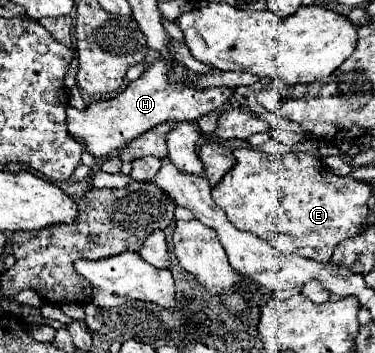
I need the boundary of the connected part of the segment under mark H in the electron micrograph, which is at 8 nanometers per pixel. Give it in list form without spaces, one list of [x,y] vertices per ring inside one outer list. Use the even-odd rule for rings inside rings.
[[[162,57],[152,61],[152,65],[144,71],[144,75],[130,85],[114,99],[108,101],[94,101],[88,109],[78,111],[72,105],[67,107],[66,126],[70,135],[76,141],[86,141],[88,151],[94,157],[108,157],[116,151],[122,151],[134,137],[160,125],[164,121],[196,121],[200,115],[220,109],[228,99],[232,89],[230,87],[212,87],[212,89],[194,89],[188,83],[172,83],[168,75],[176,63],[168,63]]]

